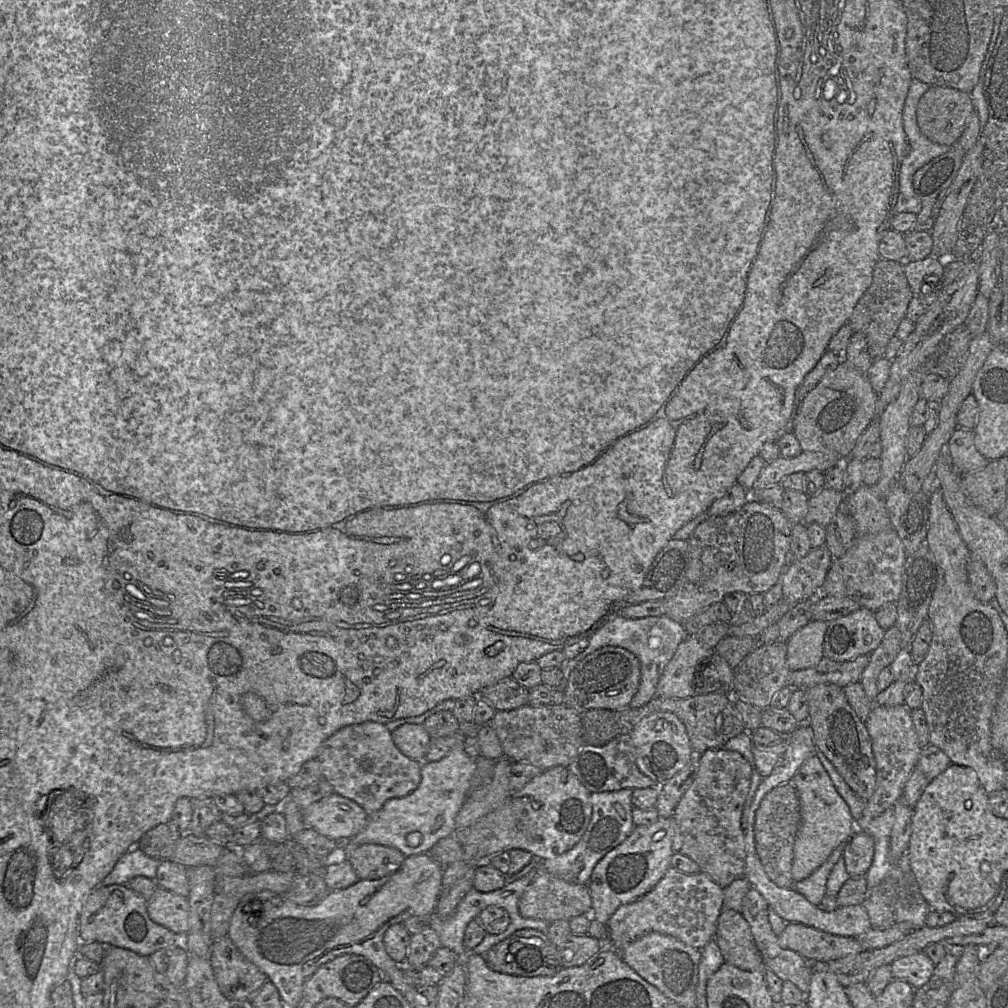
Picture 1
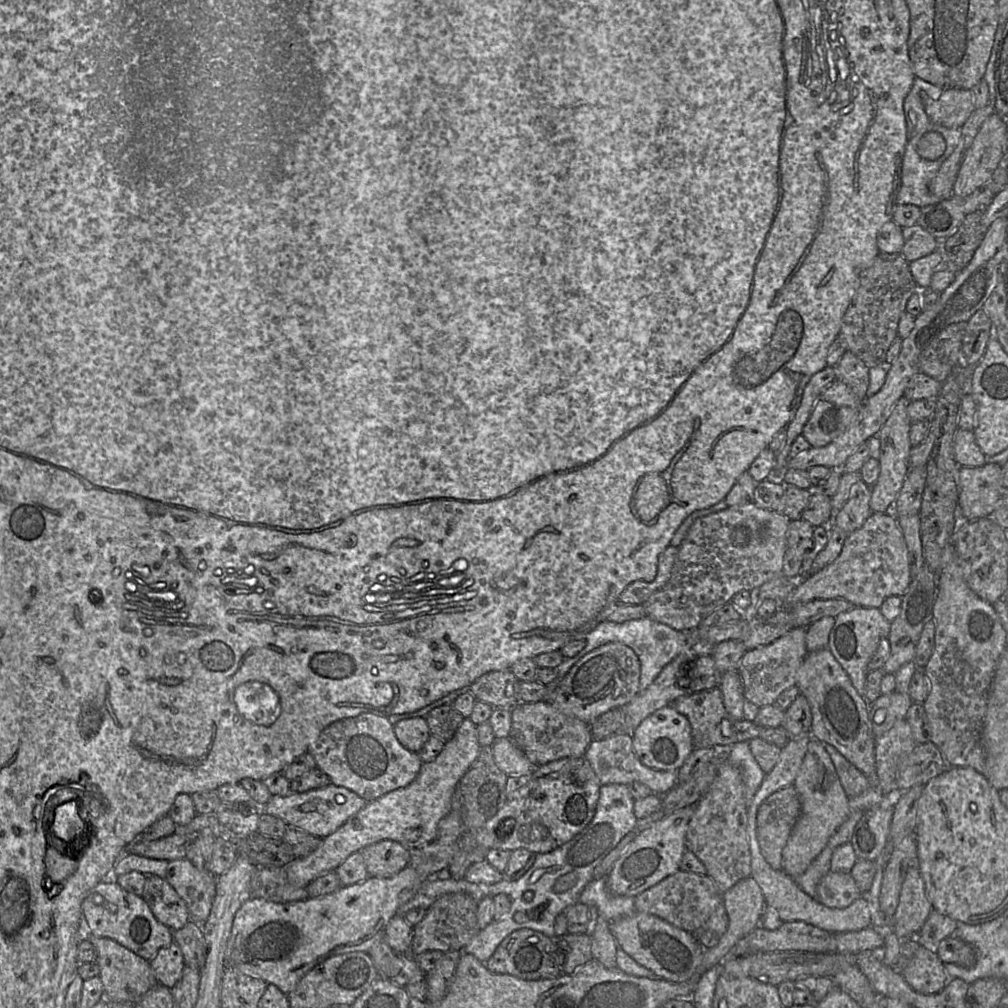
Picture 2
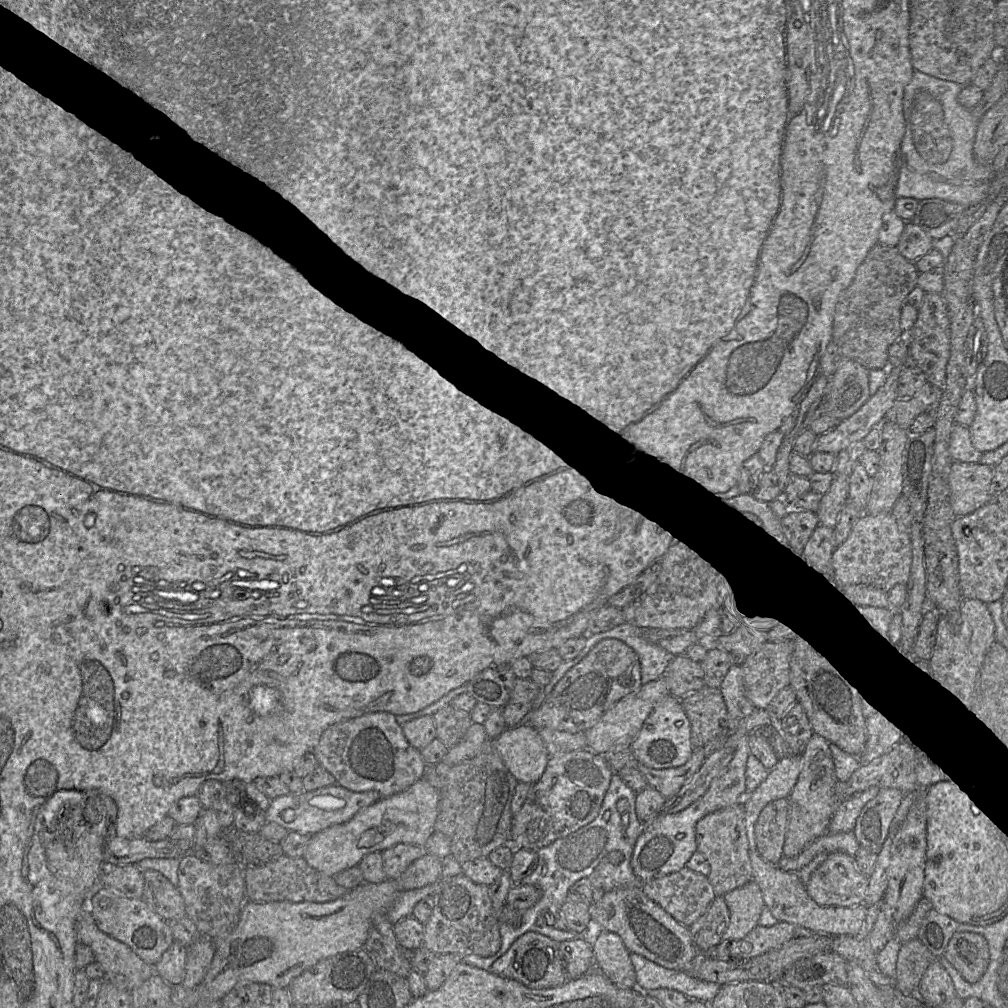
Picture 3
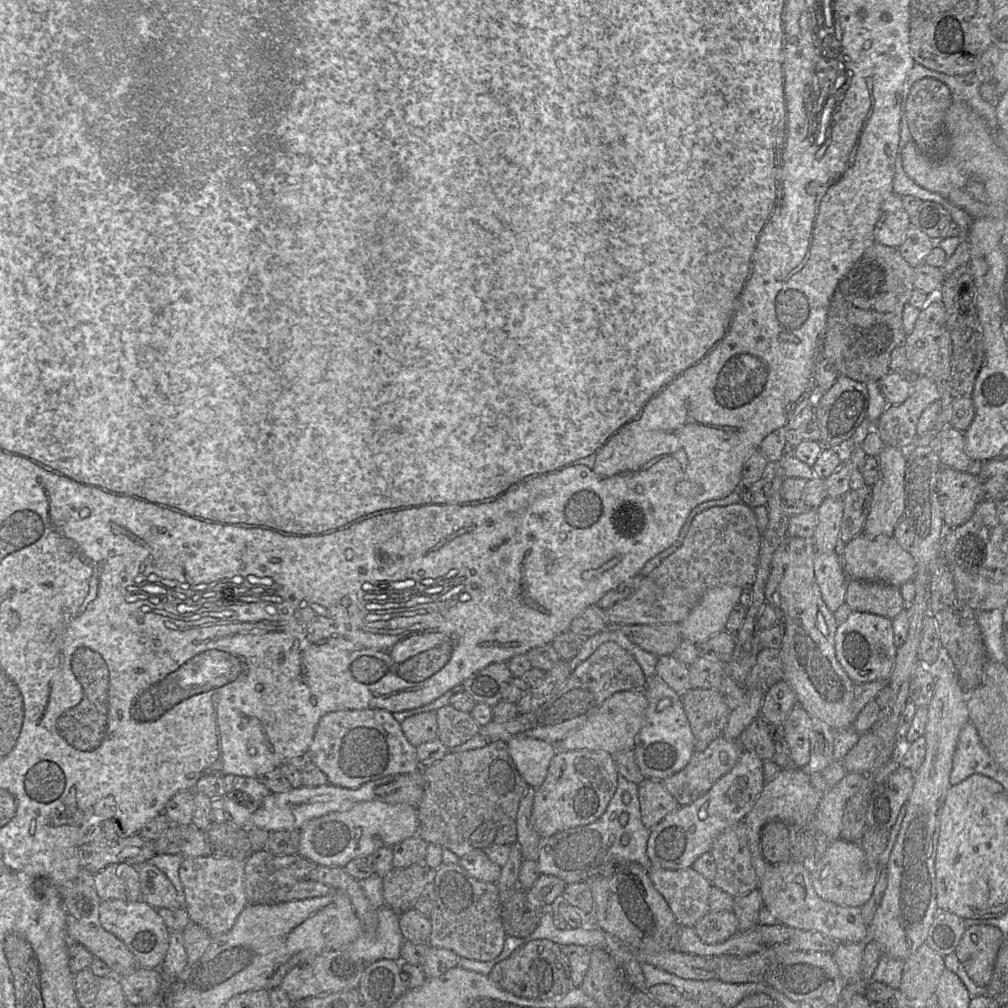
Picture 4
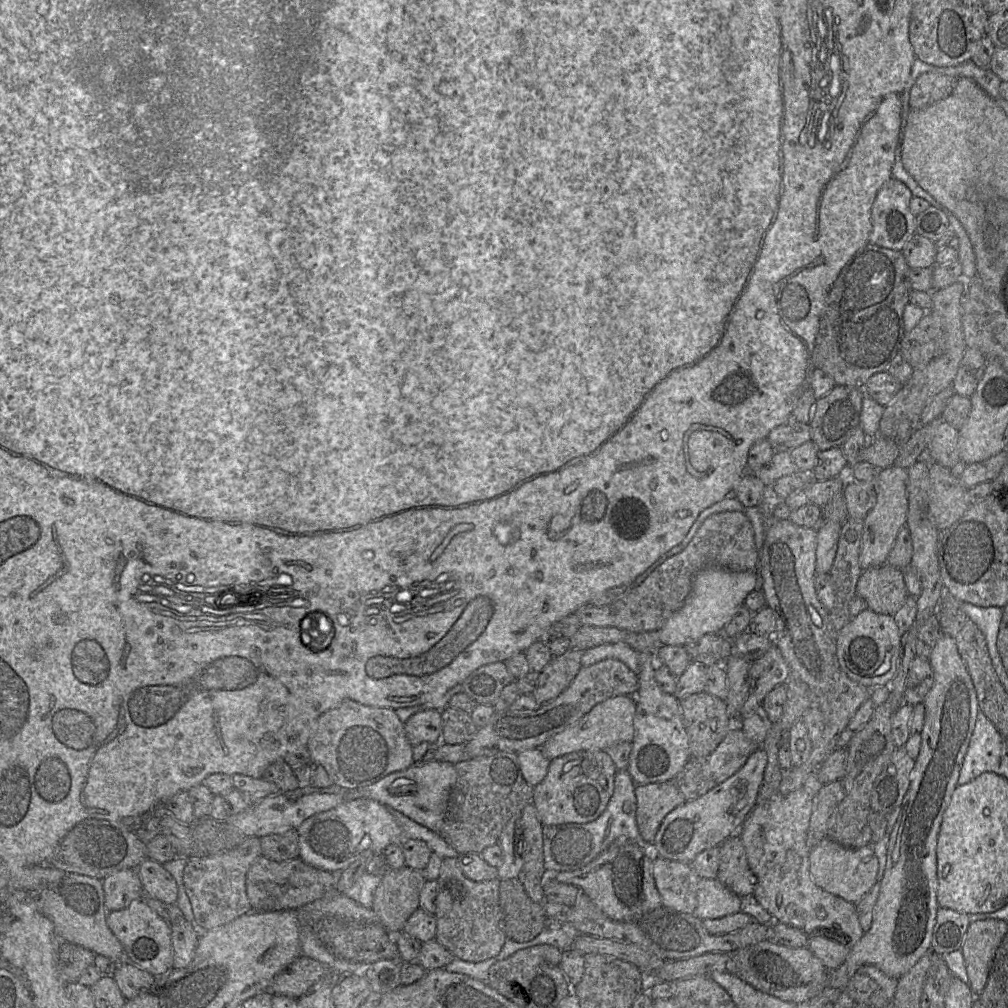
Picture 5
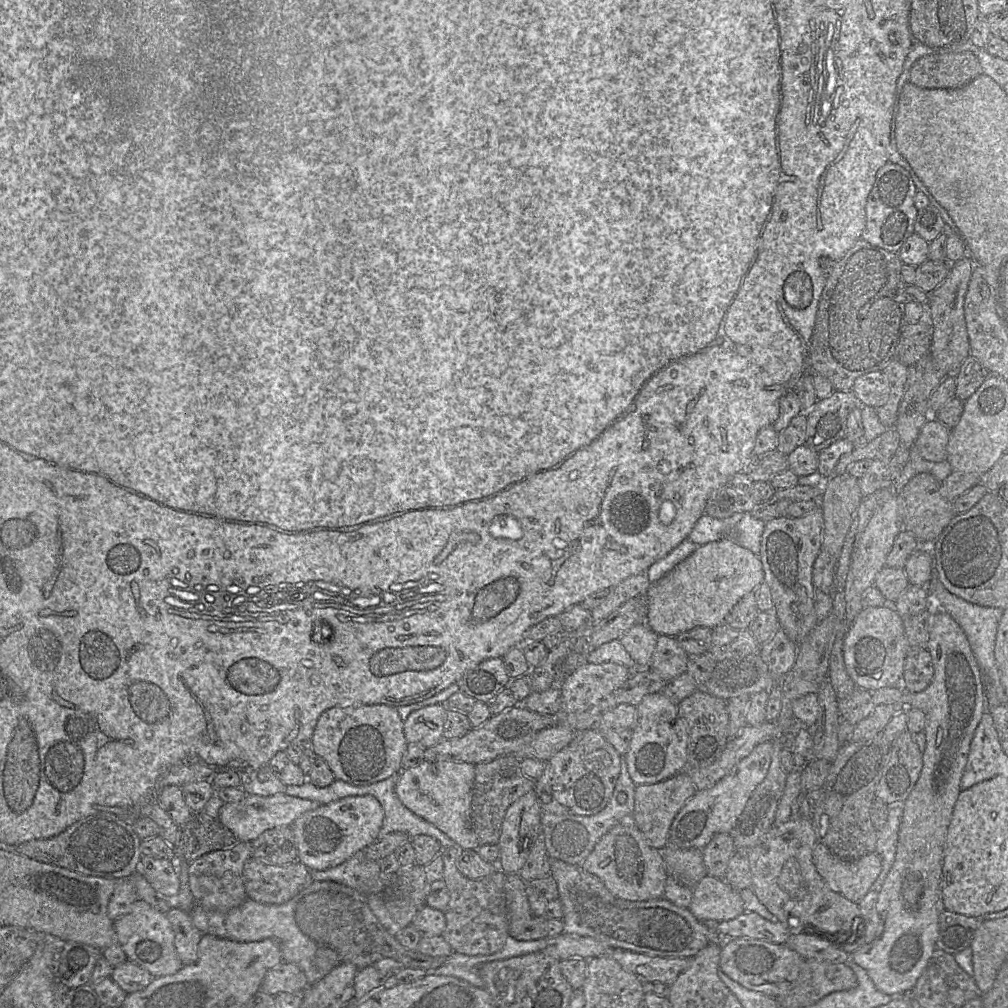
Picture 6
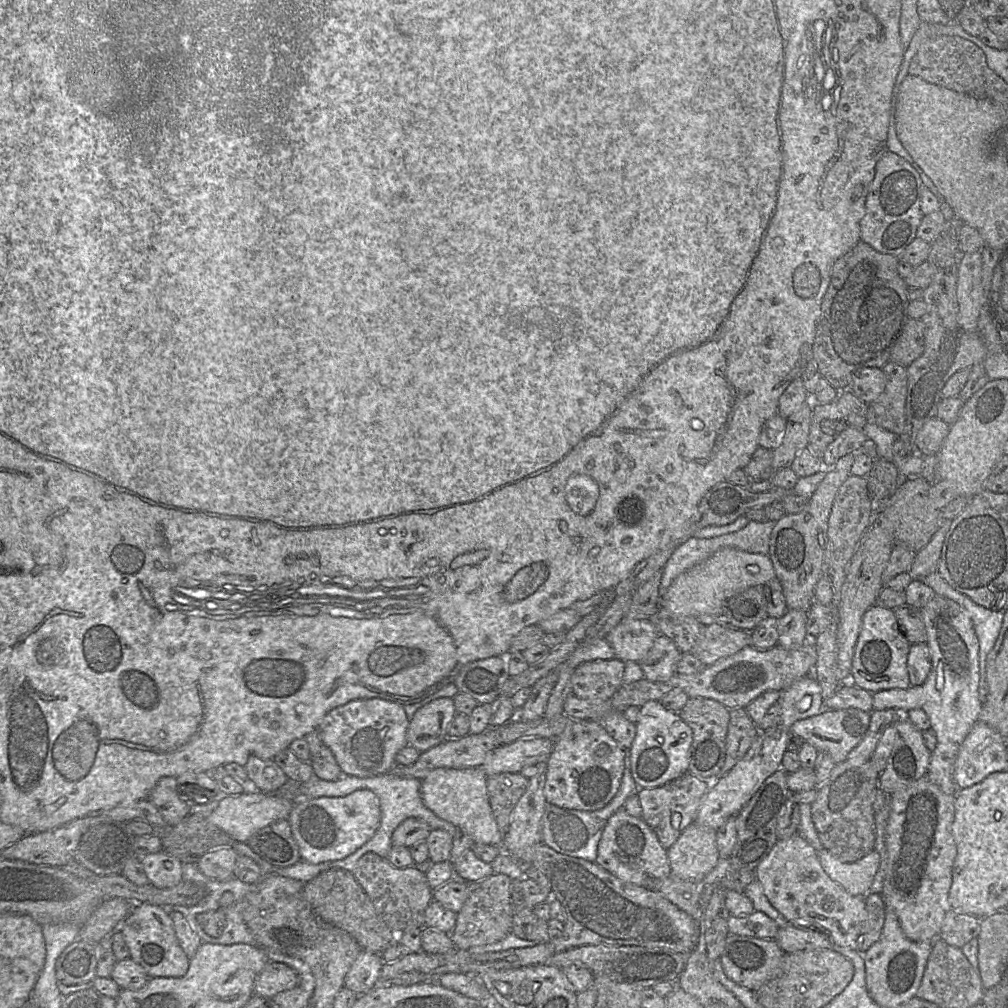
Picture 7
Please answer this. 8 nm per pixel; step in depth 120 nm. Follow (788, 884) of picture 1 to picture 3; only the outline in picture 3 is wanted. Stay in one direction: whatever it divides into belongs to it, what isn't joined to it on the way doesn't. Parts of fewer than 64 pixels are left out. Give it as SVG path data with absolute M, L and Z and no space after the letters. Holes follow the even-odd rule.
M789 798L777 799L762 809L756 821L755 839L758 851L772 865L778 865L784 856L789 812Z

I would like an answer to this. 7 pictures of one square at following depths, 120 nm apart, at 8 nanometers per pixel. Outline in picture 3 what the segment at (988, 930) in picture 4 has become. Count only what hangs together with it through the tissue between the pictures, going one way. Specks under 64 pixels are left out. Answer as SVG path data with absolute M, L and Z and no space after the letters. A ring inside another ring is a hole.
M956 932L950 939L944 956L970 982L978 982L985 974L990 952L984 936L973 932Z

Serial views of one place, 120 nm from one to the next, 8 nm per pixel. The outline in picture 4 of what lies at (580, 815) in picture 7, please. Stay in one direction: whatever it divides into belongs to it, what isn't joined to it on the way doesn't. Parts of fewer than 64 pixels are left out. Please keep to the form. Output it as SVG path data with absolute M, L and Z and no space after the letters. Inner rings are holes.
M618 774L615 792L605 812L596 821L585 826L563 830L549 837L540 837L539 857L537 861L539 872L541 874L558 877L568 885L590 880L602 874L604 871L610 871L616 864L620 863L636 862L648 870L650 861L646 853L646 847L650 830L651 829L647 829L643 825L641 820L637 785L627 781ZM624 793L628 793L631 797L628 804L622 802L622 795ZM623 834L628 834L629 836L629 842L626 845L621 844Z

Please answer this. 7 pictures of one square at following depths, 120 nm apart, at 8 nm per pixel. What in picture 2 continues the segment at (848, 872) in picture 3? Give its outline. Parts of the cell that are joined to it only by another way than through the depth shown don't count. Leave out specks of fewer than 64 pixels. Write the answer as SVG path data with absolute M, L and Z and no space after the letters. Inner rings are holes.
M829 871L816 887L816 900L830 908L845 908L861 896L850 873Z

